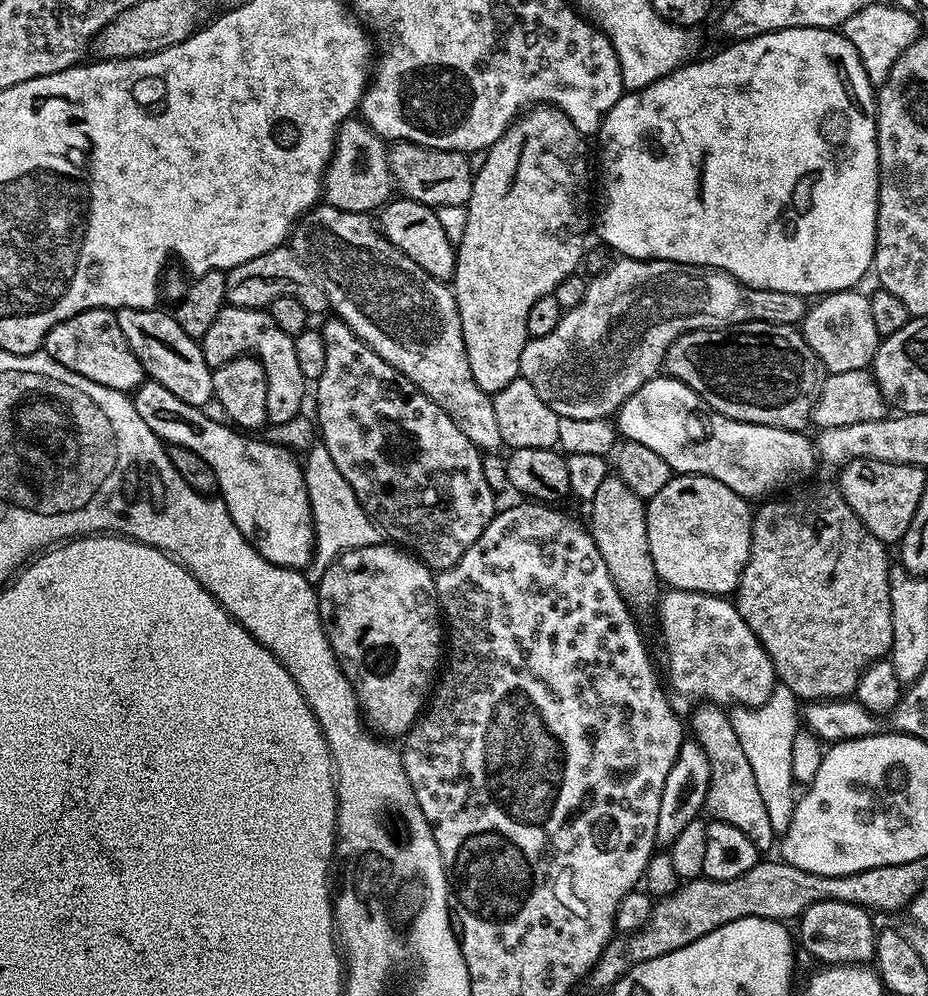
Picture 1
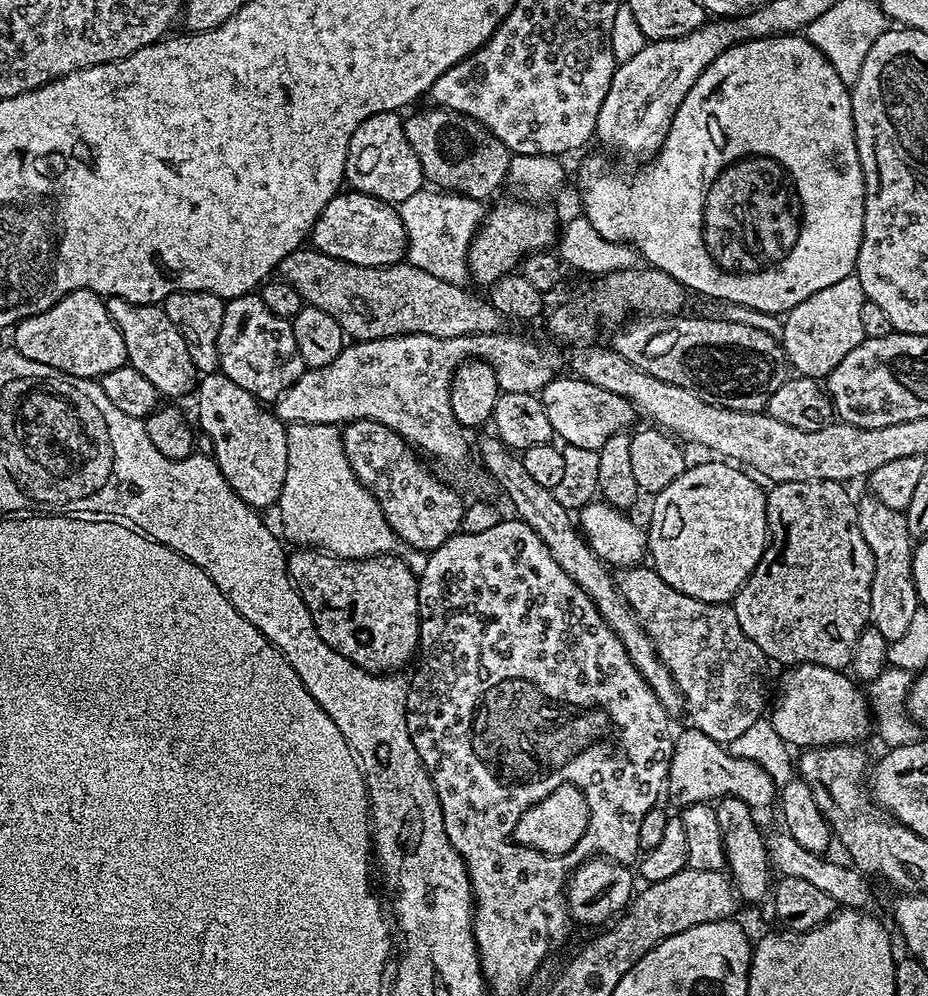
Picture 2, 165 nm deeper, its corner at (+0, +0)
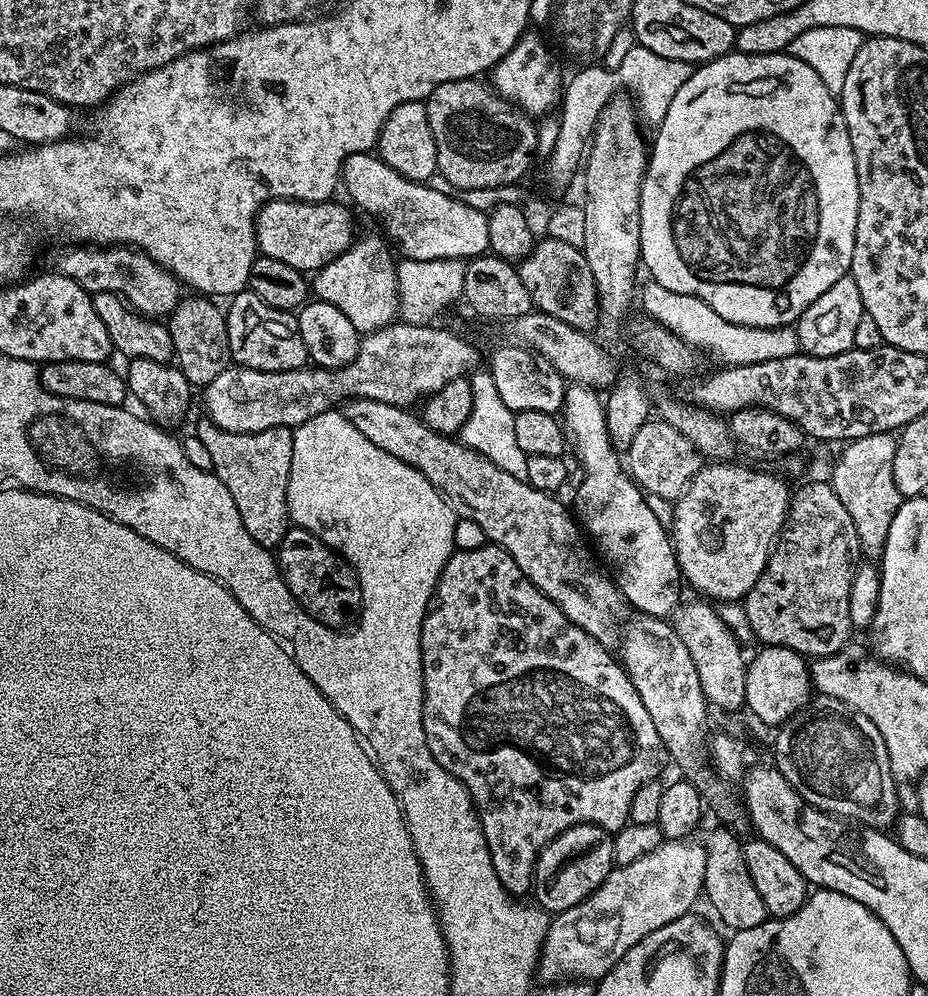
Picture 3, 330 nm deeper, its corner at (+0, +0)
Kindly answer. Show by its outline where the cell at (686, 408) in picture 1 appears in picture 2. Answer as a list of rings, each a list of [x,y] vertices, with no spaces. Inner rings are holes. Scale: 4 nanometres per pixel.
[[[577,376],[570,378],[553,377],[540,392],[547,417],[550,419],[553,433],[567,445],[579,446],[587,450],[599,451],[605,444],[606,438],[612,437],[618,432],[623,432],[630,425],[637,410],[628,399],[614,394],[610,390],[602,390],[600,386],[594,386]]]

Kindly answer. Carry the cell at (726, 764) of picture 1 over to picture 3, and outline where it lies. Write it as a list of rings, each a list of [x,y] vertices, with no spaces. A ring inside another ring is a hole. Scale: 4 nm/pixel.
[[[716,826],[716,829],[702,840],[706,854],[706,874],[704,875],[703,895],[708,896],[716,916],[732,932],[750,930],[769,919],[766,906],[758,895],[754,882],[750,882],[750,870],[746,870],[744,845],[741,837],[727,826]]]

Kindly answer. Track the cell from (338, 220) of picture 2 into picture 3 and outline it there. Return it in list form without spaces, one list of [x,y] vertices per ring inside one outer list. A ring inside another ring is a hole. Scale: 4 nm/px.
[[[331,199],[319,204],[307,204],[304,200],[268,200],[256,215],[256,246],[259,255],[278,258],[286,266],[305,274],[315,274],[330,261],[351,247],[356,228],[352,216],[340,204]]]

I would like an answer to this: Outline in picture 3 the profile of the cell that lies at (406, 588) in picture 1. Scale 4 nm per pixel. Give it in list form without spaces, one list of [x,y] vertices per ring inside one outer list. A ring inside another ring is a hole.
[[[289,526],[278,549],[278,563],[280,573],[284,575],[284,581],[290,590],[290,594],[294,594],[296,601],[318,622],[322,622],[328,628],[340,630],[347,625],[344,623],[348,619],[351,621],[359,613],[361,600],[359,580],[356,573],[354,573],[351,565],[344,560],[343,556],[328,546],[326,542],[320,541],[310,530]]]

